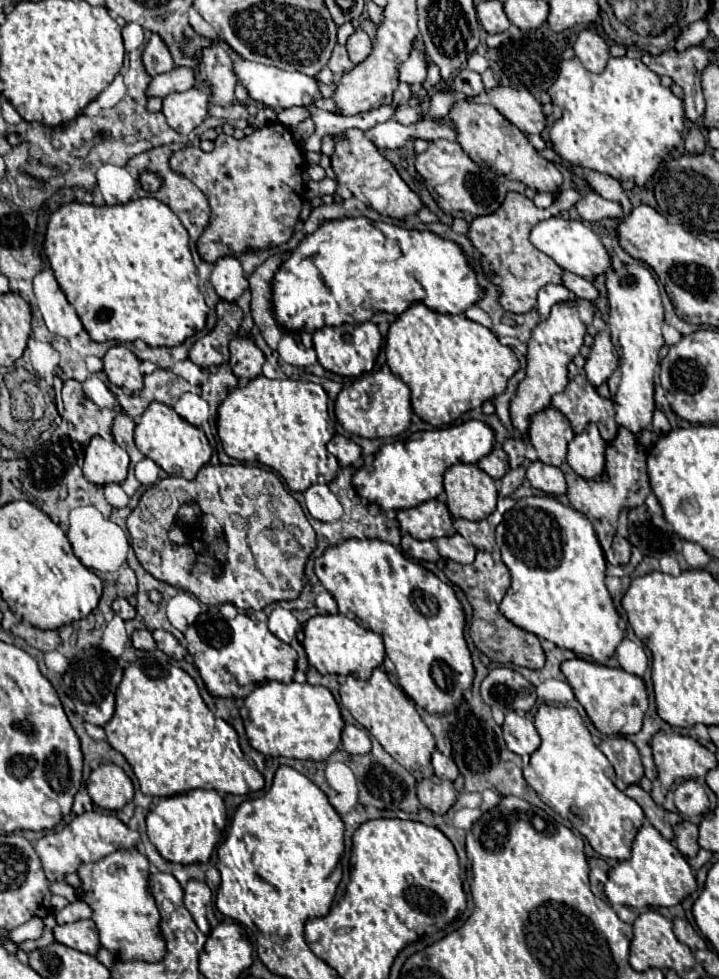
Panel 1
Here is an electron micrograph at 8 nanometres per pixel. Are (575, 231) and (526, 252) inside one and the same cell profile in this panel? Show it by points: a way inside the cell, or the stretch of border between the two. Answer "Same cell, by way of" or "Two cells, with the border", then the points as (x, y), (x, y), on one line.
Two cells, with the border (563, 215), (539, 222), (531, 230), (530, 241), (535, 248), (538, 248), (549, 258), (552, 258), (564, 271)

